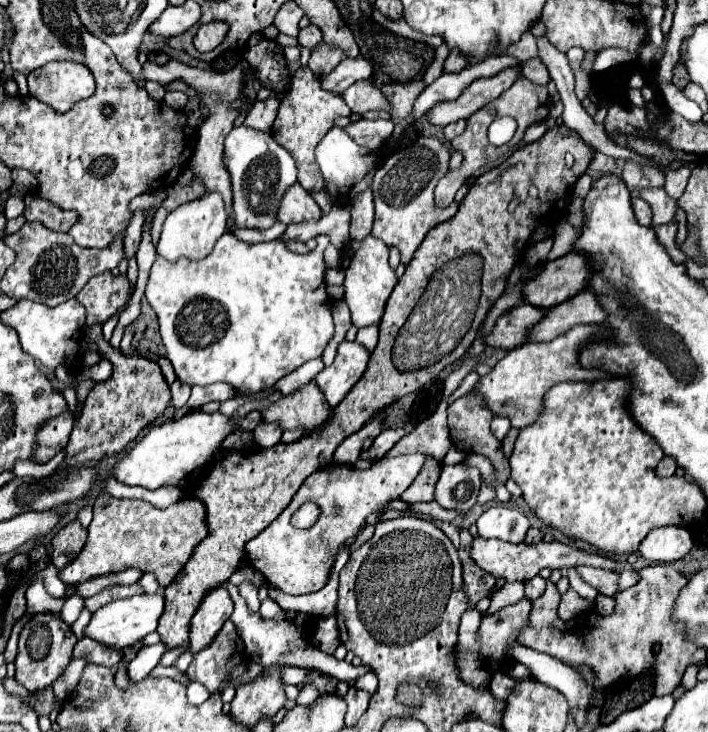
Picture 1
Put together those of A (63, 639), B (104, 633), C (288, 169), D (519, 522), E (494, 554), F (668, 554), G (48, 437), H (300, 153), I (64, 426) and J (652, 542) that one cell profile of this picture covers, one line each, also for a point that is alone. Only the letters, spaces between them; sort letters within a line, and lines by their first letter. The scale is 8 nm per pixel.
A
B
C
D
E
F J
G I
H

